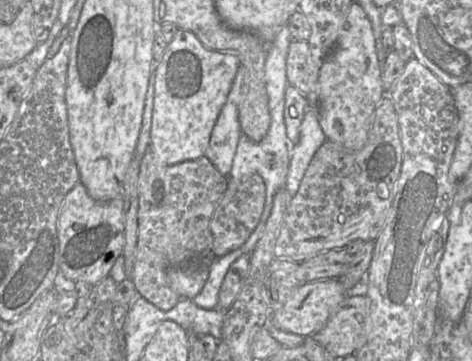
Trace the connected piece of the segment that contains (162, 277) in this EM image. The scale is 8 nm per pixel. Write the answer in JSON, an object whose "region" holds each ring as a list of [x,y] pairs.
{"region":[[[150,149],[145,152],[138,177],[138,235],[131,280],[140,296],[162,311],[171,310],[181,299],[169,285],[168,269],[213,260],[210,222],[227,187],[228,178],[206,156],[165,165]]]}

